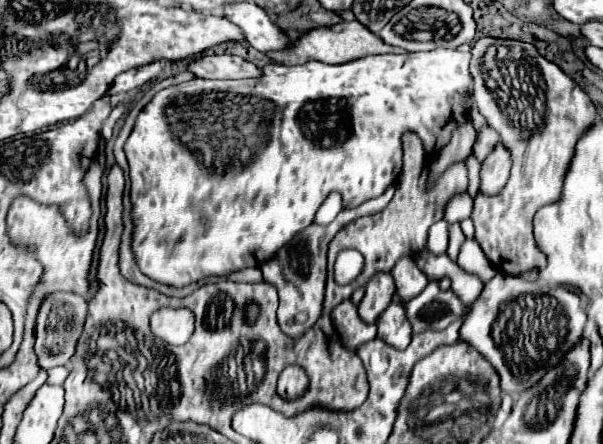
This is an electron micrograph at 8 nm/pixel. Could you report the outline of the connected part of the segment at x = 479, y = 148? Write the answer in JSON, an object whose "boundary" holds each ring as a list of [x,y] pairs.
{"boundary":[[[483,128],[479,134],[477,134],[477,142],[473,146],[473,154],[477,156],[477,160],[481,162],[481,158],[485,158],[493,146],[499,142],[499,134],[493,130],[493,128]]]}

